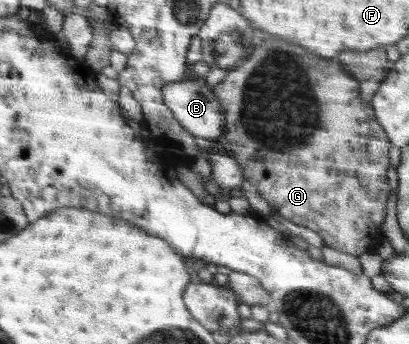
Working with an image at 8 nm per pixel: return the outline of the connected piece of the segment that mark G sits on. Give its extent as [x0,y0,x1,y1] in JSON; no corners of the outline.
[213,38,391,257]

